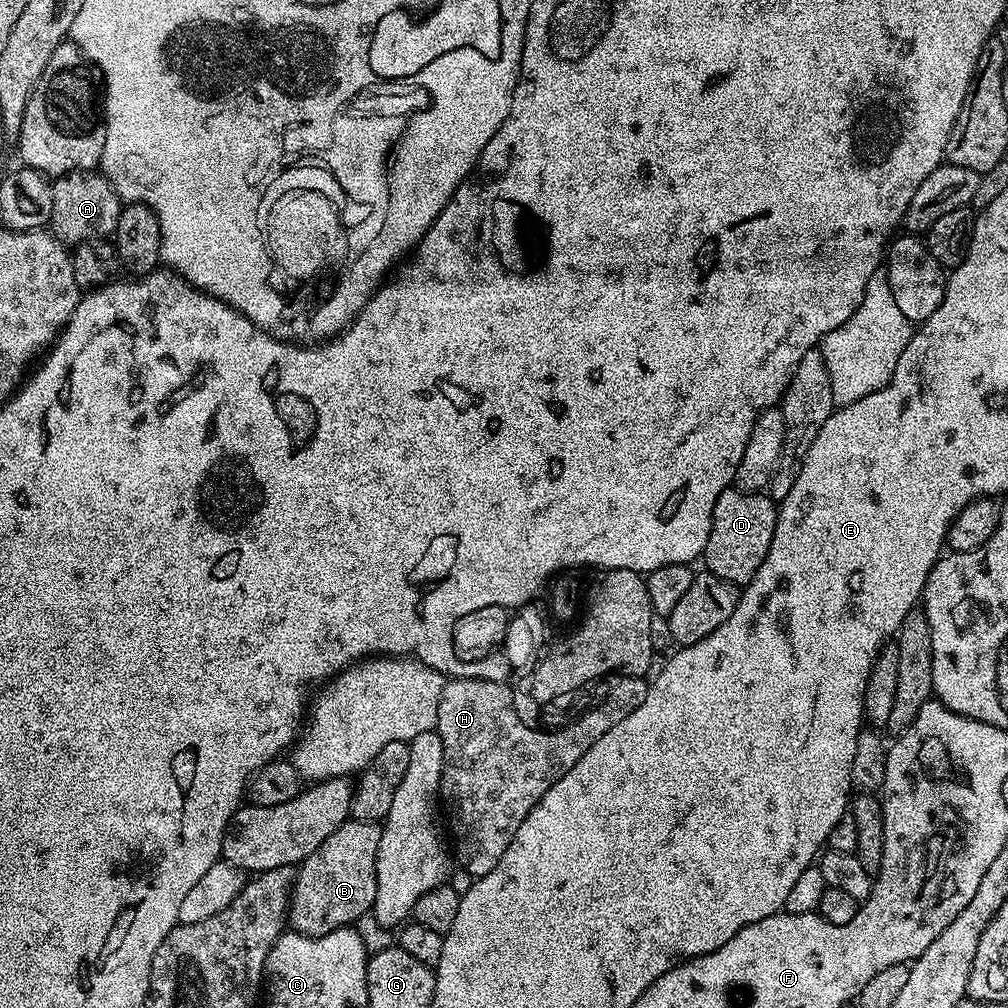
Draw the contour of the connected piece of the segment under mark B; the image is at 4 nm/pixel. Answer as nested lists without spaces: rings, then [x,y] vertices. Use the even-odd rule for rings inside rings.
[[[348,819],[304,862],[299,865],[296,881],[292,884],[292,899],[288,902],[287,923],[304,936],[330,934],[336,928],[355,925],[360,916],[371,913],[376,897],[376,859],[378,842],[382,842],[382,827],[374,820]]]

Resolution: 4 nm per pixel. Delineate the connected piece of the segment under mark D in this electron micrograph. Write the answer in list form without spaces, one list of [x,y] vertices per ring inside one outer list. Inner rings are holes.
[[[735,486],[724,491],[718,502],[714,502],[710,538],[706,538],[702,557],[703,567],[731,584],[749,584],[770,550],[777,511],[772,497],[764,492],[743,492]]]

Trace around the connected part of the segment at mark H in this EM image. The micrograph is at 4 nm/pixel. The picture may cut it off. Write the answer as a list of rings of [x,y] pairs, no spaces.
[[[472,674],[465,675],[463,678],[452,678],[445,683],[442,690],[442,702],[438,702],[438,718],[434,729],[442,738],[442,750],[444,751],[440,799],[447,815],[448,812],[452,815],[452,832],[450,828],[450,836],[451,839],[452,836],[456,839],[456,848],[454,844],[455,859],[458,861],[459,867],[468,871],[472,877],[490,874],[490,870],[494,870],[494,866],[498,866],[498,862],[502,859],[502,854],[506,854],[506,846],[510,846],[514,834],[518,834],[518,826],[522,826],[526,814],[530,814],[530,810],[534,810],[534,806],[544,797],[546,790],[550,790],[550,786],[554,786],[554,782],[558,782],[558,778],[562,778],[562,774],[569,772],[574,766],[574,762],[578,762],[578,758],[582,758],[582,754],[586,754],[586,750],[590,750],[590,746],[594,746],[594,742],[598,742],[598,738],[602,738],[602,734],[606,734],[606,730],[610,730],[610,726],[618,726],[618,722],[622,722],[622,718],[626,718],[626,714],[634,714],[634,710],[638,710],[638,706],[642,706],[642,702],[648,693],[649,685],[649,681],[644,676],[617,675],[613,680],[616,681],[613,682],[612,689],[605,694],[604,701],[597,708],[590,709],[585,716],[578,717],[573,724],[568,724],[565,728],[558,729],[557,732],[539,732],[541,730],[539,727],[524,724],[522,718],[518,718],[518,714],[514,714],[512,689],[507,683],[499,684],[489,680],[481,680]]]

